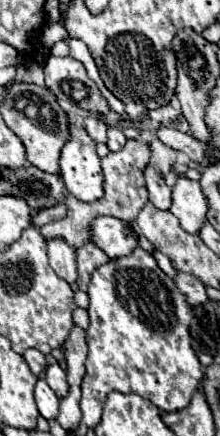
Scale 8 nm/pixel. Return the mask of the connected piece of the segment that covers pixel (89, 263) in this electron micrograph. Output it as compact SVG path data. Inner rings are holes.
M87 242L85 246L81 246L77 250L77 270L79 270L79 288L83 292L87 292L87 286L89 286L89 280L91 280L91 274L93 270L99 266L99 264L105 264L109 262L107 254L103 250L99 250L93 242Z

